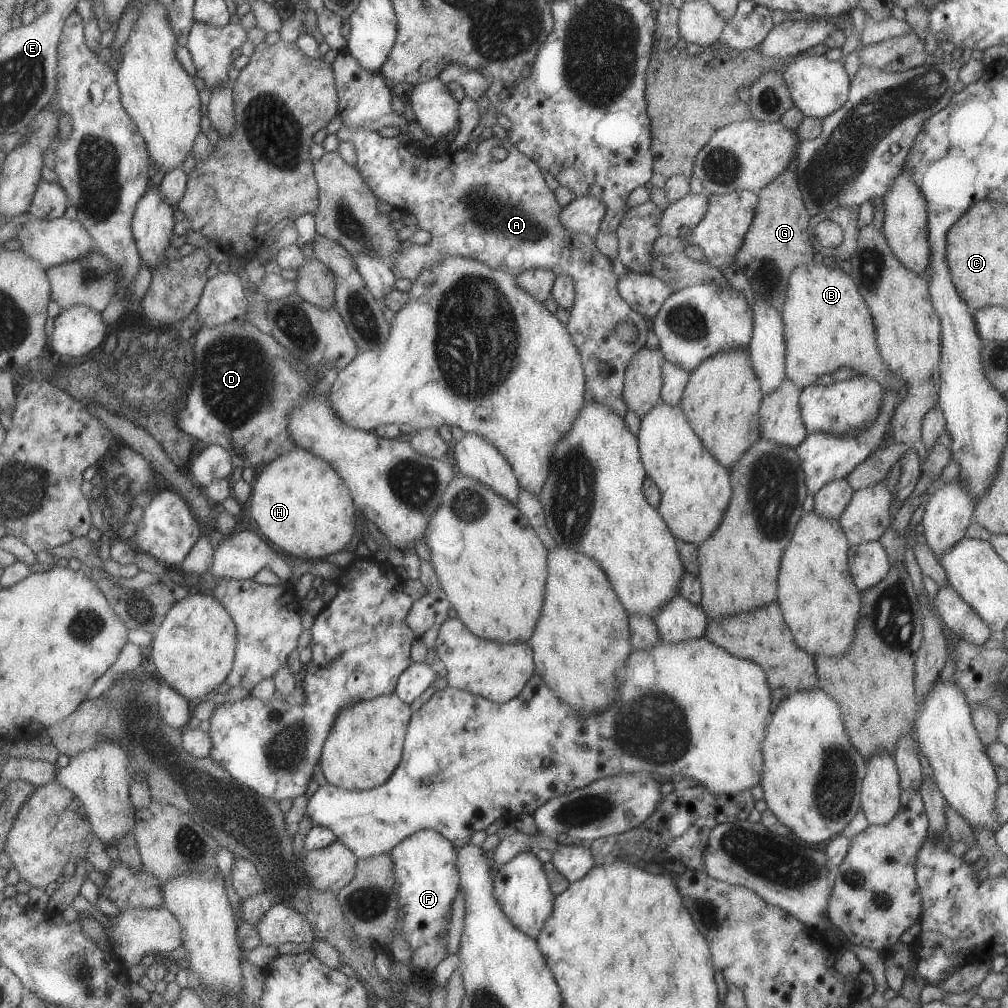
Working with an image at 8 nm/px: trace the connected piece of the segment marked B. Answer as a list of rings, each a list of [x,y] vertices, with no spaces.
[[[825,262],[818,264],[800,264],[792,270],[786,290],[786,302],[781,317],[785,326],[786,342],[786,374],[787,377],[800,388],[814,385],[816,380],[824,374],[832,374],[836,370],[846,367],[860,372],[861,375],[870,376],[879,382],[883,389],[892,388],[902,396],[902,401],[908,392],[909,385],[900,379],[890,366],[884,362],[878,350],[876,338],[876,326],[866,301],[862,298],[858,286],[851,275],[840,270],[836,265],[828,265]]]

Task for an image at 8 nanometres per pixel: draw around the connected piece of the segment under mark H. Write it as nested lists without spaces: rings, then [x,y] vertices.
[[[299,448],[288,454],[274,458],[268,466],[257,473],[252,487],[252,506],[246,511],[256,522],[260,534],[282,548],[290,556],[303,561],[321,559],[345,550],[355,533],[358,508],[355,506],[350,489],[340,475],[326,460],[310,454],[309,450]]]

